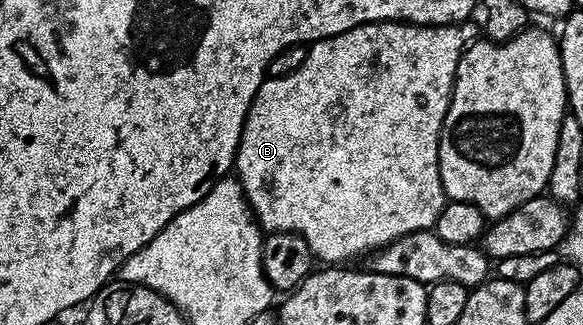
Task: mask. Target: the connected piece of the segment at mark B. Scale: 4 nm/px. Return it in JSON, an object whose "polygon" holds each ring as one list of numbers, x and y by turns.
{"polygon":[[376,20,374,24,360,24,338,36,314,40,308,45,309,53,303,58,303,66,286,76,269,76,259,86,255,98,245,116,241,141,237,147,235,176,240,180,249,207,266,233,294,232,311,246,314,257,329,266,353,262,356,256,385,248,391,242,412,232,424,232,436,225,439,214,445,209,447,197,439,174,439,138,443,130,443,118,451,102,455,70,459,58,479,38,479,28,473,22,460,24,406,24,400,20]]}

